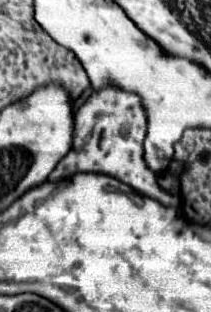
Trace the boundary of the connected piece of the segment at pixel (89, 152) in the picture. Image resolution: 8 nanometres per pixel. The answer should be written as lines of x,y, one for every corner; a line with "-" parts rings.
104,86
100,90
92,90
90,98
76,112
76,132
74,132
74,148
60,160
60,164
52,170
50,180
68,178
76,172
102,172
108,176
116,176
124,180
124,184
136,188
136,192
144,196
152,196
168,206
178,206
180,198
168,194
160,188
156,174
144,162
144,136
148,130
148,118
142,104
142,98
134,92

